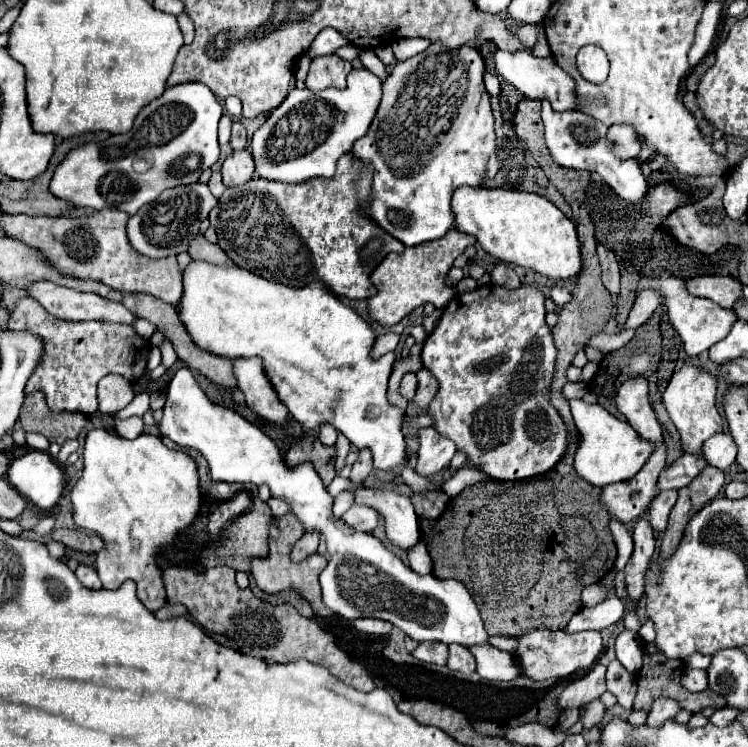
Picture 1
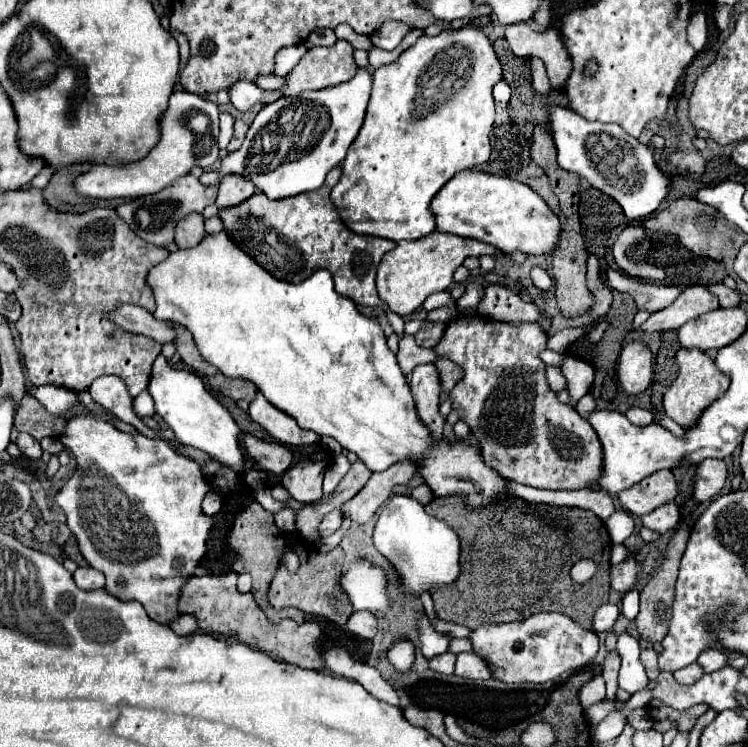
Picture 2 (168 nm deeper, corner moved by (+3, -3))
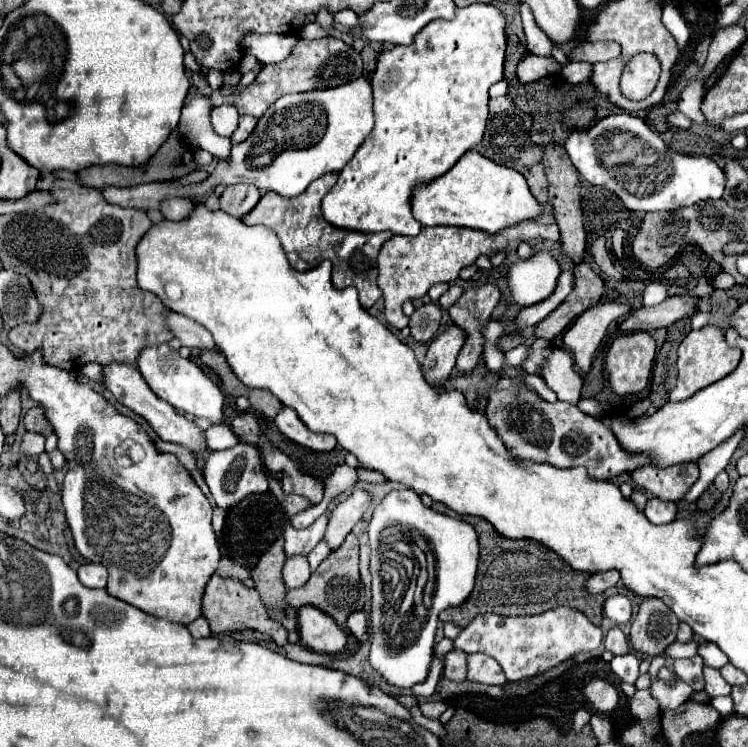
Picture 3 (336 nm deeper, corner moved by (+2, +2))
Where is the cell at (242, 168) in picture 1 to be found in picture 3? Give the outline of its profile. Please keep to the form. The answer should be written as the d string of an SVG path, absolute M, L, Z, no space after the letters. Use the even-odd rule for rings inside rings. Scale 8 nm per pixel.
M230 185L220 197L220 209L230 213L232 217L248 215L256 203L260 201L260 191L254 185Z

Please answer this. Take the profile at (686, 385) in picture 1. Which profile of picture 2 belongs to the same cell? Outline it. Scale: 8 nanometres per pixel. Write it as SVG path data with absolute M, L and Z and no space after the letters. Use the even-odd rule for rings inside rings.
M681 348L677 352L677 366L679 366L677 378L673 380L673 384L669 386L669 390L663 396L663 410L671 420L675 420L685 430L689 430L699 420L699 414L707 406L711 406L711 402L715 402L717 398L721 398L725 394L725 390L729 388L729 378L723 376L717 370L715 362L699 350Z

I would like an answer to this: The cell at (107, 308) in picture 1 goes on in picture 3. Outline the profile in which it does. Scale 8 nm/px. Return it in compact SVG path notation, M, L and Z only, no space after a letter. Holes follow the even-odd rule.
M170 313L168 317L168 327L176 333L176 337L182 341L184 347L190 347L190 349L212 349L212 351L220 351L216 349L216 343L212 339L212 335L208 333L208 329L200 327L200 323L180 315L180 313Z

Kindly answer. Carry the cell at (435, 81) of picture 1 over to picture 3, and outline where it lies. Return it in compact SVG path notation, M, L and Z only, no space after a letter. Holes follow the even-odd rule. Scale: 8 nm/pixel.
M488 3L458 9L454 19L426 25L412 45L396 45L378 55L372 77L374 129L358 147L356 155L338 173L338 183L322 199L324 219L350 231L390 231L396 235L418 235L422 225L412 217L410 195L420 183L444 175L468 149L480 145L488 121L488 89L504 75L506 17Z

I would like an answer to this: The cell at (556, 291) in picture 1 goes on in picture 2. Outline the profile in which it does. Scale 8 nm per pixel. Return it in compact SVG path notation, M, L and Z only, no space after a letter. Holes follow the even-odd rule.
M533 268L531 270L531 278L533 278L533 284L539 288L539 290L543 290L543 292L549 292L549 290L553 290L553 280L551 280L551 276L543 270L543 268Z

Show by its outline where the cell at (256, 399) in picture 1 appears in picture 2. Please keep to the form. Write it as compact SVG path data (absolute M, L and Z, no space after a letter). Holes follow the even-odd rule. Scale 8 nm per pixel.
M257 392L255 400L249 404L249 416L257 424L261 424L271 436L275 436L275 440L281 444L301 446L301 444L313 444L319 440L315 432L307 432L299 428L299 424L291 416L287 416L271 402L267 402L261 392Z

